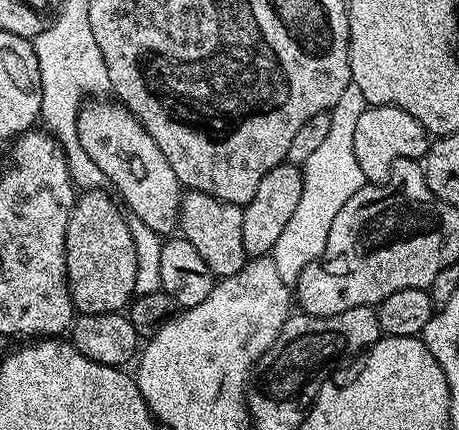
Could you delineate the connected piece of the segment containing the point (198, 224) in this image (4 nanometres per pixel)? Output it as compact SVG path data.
M187 190L180 195L178 231L182 239L188 240L197 254L201 254L205 266L209 266L217 278L237 274L249 259L245 242L241 238L242 221L243 208L238 204L218 200L204 192Z

